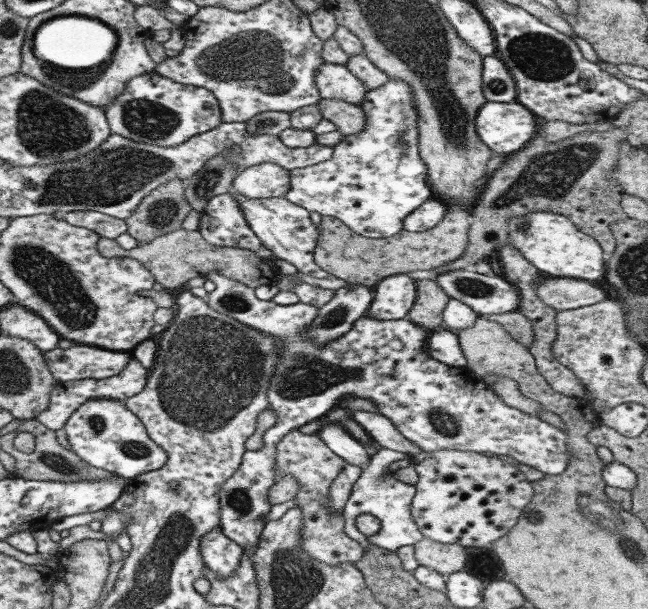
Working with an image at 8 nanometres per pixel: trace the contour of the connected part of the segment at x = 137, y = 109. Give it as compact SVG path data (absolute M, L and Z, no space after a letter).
M155 71L128 81L125 91L105 109L113 134L154 146L178 146L191 136L206 132L221 122L216 97L202 87L183 85L160 76Z

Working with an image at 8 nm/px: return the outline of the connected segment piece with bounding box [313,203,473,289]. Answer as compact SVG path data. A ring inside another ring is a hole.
M444 203L446 214L434 228L425 232L402 230L389 238L370 239L355 234L346 224L334 217L322 217L319 238L313 253L313 260L328 274L353 285L374 286L384 278L417 270L438 269L456 261L467 251L468 230L471 227L472 212L463 207Z

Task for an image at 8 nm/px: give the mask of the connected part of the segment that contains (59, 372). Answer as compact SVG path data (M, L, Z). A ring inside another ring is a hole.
M76 344L66 349L58 346L52 350L43 351L43 357L52 377L57 382L67 383L68 381L85 380L86 378L102 380L118 375L126 368L126 364L132 359L132 354L128 351L104 350L98 347Z

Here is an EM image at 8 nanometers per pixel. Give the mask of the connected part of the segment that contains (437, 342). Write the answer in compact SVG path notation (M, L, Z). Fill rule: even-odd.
M445 328L430 332L427 338L427 353L446 366L454 368L467 366L457 333Z

